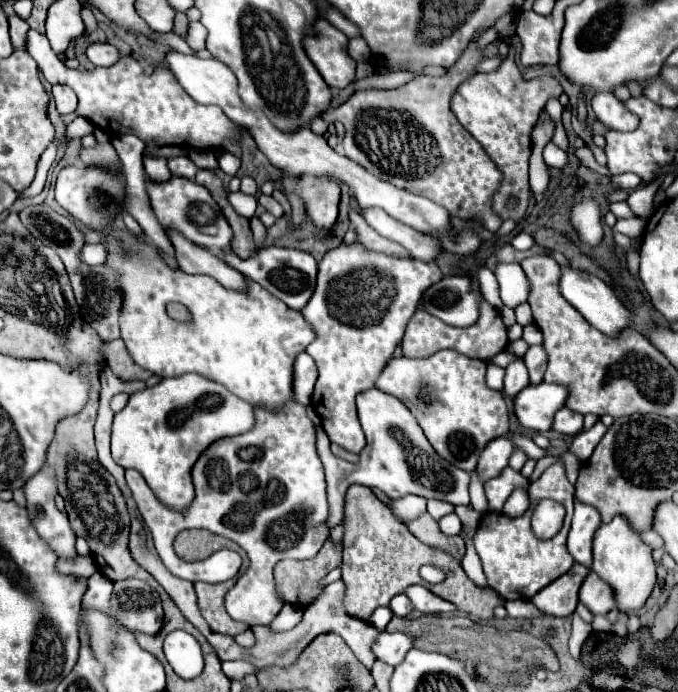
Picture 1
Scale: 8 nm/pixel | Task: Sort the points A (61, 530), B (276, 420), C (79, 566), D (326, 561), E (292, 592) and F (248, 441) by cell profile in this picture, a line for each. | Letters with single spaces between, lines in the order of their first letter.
A
B F
C
D E

